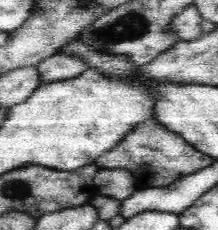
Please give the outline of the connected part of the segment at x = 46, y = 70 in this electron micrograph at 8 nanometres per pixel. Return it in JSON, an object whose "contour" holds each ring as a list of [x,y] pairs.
{"contour":[[[58,51],[38,64],[41,84],[71,79],[87,69],[84,57]]]}

